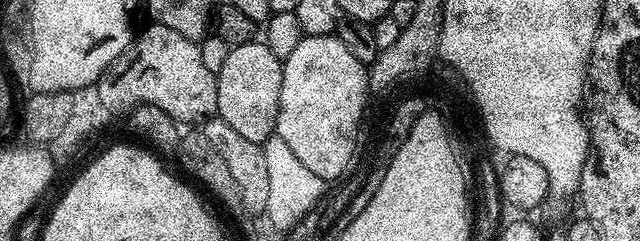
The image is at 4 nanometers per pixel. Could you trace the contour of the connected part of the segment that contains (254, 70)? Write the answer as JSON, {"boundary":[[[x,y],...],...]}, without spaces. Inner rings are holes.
{"boundary":[[[252,42],[236,44],[229,50],[221,70],[215,77],[217,86],[218,119],[224,120],[241,138],[263,145],[269,137],[276,135],[275,127],[281,102],[283,61],[279,60],[266,43]]]}

